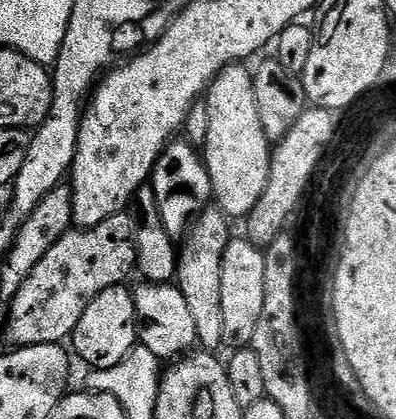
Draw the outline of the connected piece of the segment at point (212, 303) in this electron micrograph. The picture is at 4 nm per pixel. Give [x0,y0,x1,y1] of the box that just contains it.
[174,209,230,351]

